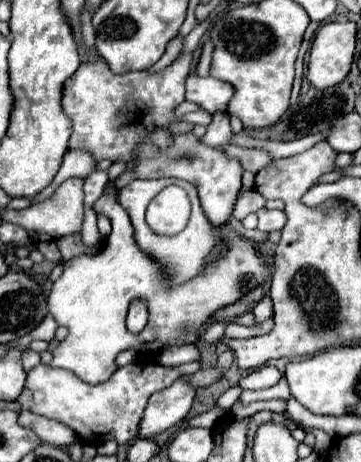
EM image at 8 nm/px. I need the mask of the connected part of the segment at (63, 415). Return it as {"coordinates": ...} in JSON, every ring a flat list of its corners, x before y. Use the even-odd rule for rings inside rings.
{"coordinates":[[198,362,182,364,176,368,166,368,166,366,142,366,142,364,130,364,118,368,104,384,88,384,74,376,68,370,52,368,48,364,38,364,28,372,24,392,20,394,18,402,22,408,42,414,52,420,60,420,66,426,70,426,80,440,92,442,94,446,102,444,104,440,116,440,118,444,124,444,128,440,138,438,138,428,140,420,144,416,148,398,154,392,160,392,168,388,176,378,184,374,194,374,200,368]]}

